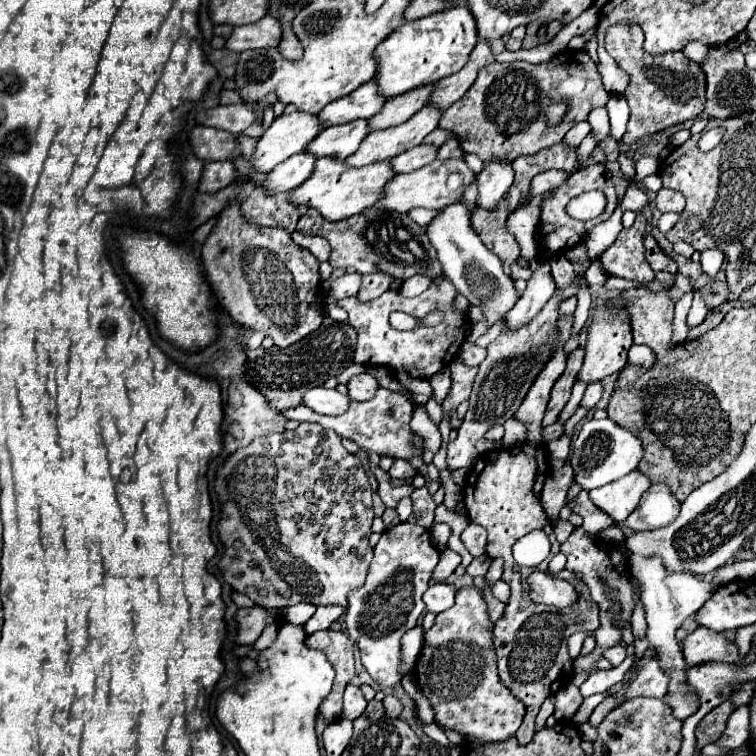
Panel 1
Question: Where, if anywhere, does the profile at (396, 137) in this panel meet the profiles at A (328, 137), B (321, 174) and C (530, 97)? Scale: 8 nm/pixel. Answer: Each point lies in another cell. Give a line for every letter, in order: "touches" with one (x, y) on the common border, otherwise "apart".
A: touches (358, 146)
B: touches (366, 164)
C: touches (440, 118)

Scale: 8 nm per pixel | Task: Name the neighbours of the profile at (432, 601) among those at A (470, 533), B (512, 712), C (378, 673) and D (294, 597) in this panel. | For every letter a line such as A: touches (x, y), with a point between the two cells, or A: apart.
A: apart
B: touches (450, 606)
C: touches (423, 595)
D: apart

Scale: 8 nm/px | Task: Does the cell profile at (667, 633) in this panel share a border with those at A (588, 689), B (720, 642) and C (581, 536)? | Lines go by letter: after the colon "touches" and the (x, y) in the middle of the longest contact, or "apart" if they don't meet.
A: touches (626, 671)
B: touches (683, 655)
C: touches (627, 565)

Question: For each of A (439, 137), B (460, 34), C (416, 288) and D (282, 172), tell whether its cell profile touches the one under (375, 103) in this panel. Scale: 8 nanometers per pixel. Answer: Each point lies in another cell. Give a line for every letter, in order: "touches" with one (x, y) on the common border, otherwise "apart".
A: apart
B: touches (380, 92)
C: apart
D: apart

